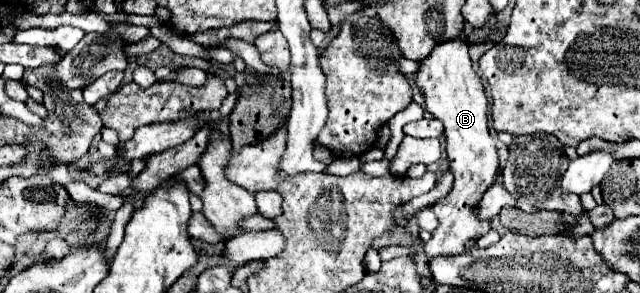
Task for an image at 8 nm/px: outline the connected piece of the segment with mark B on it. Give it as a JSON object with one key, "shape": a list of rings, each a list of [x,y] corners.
{"shape":[[[456,38],[438,44],[432,54],[420,62],[420,70],[416,72],[414,82],[424,92],[426,110],[444,124],[446,154],[450,172],[454,174],[450,194],[432,206],[440,226],[432,232],[432,238],[424,242],[424,252],[430,262],[434,256],[462,254],[470,240],[478,240],[490,232],[490,220],[482,220],[478,216],[478,202],[496,182],[500,156],[496,142],[488,132],[488,100],[482,88],[482,80],[472,70],[468,44],[464,40]]]}

